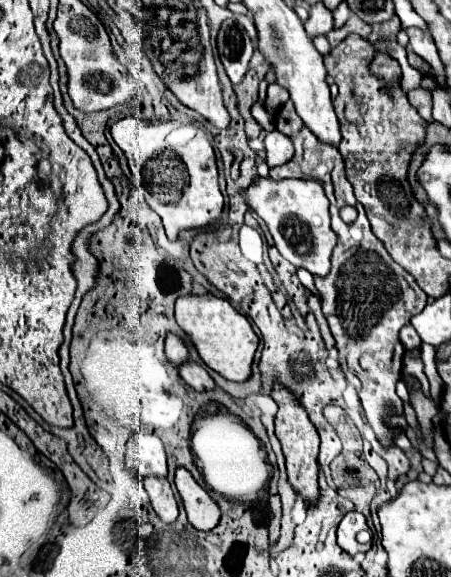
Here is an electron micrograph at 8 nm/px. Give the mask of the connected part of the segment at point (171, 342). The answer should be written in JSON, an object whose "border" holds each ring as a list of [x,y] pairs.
{"border":[[[169,333],[167,339],[165,339],[165,355],[167,355],[169,363],[175,365],[175,367],[179,367],[179,363],[185,363],[185,361],[189,359],[187,347],[185,347],[183,341],[181,341],[177,335],[173,335],[173,333]]]}

